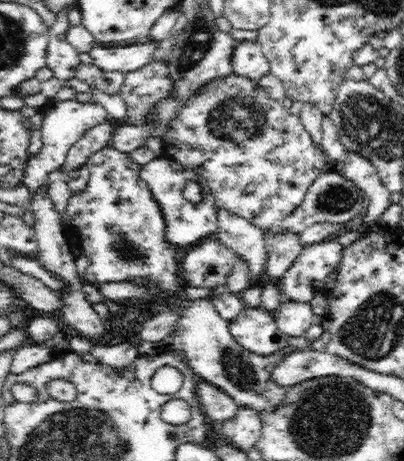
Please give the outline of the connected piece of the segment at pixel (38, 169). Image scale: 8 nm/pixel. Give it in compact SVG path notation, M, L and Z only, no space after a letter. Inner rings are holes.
M77 99L65 101L50 101L44 109L43 121L40 126L43 147L39 156L31 156L24 170L24 183L27 189L36 190L46 182L47 175L54 170L61 169L69 150L90 128L105 121L111 122L107 110L95 102L79 102Z

